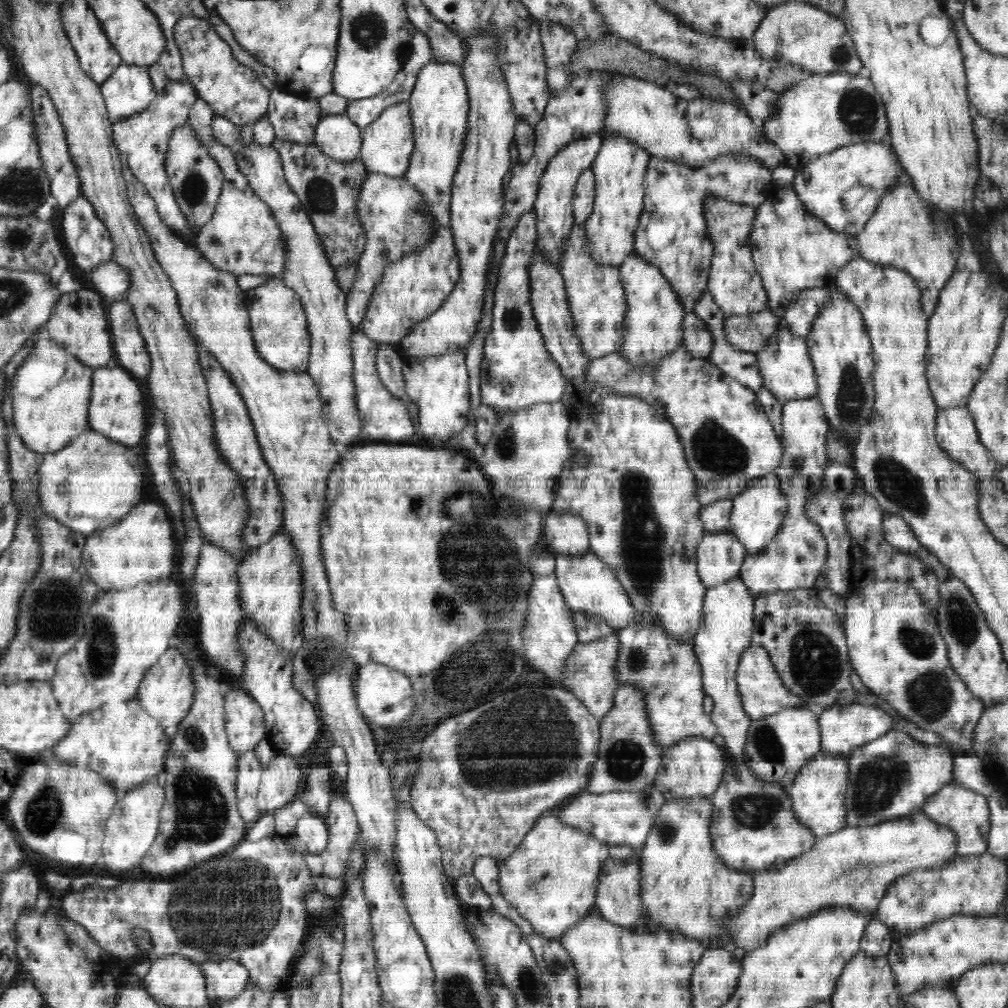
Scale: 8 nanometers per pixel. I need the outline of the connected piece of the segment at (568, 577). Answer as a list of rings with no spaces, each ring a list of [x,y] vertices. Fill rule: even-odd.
[[[590,550],[583,555],[555,554],[555,573],[558,588],[566,605],[576,615],[600,616],[613,630],[629,627],[635,620],[635,608],[616,573],[603,560]]]

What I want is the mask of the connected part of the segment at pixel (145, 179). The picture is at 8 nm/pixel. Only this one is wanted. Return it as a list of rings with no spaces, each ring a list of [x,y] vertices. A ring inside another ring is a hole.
[[[170,80],[164,86],[164,90],[157,93],[156,98],[146,110],[112,124],[113,141],[119,154],[124,159],[126,166],[134,173],[134,177],[144,183],[148,194],[157,203],[158,213],[160,213],[163,223],[178,235],[186,234],[186,236],[196,235],[199,230],[196,225],[188,223],[188,219],[180,210],[180,205],[176,203],[176,197],[174,197],[165,171],[165,157],[168,152],[168,141],[171,139],[174,129],[187,122],[187,116],[196,99],[195,88],[190,82]]]

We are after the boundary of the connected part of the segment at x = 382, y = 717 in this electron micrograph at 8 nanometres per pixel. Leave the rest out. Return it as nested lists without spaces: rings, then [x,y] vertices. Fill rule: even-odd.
[[[370,660],[353,672],[358,709],[372,728],[386,728],[404,721],[411,713],[412,679],[389,666]]]

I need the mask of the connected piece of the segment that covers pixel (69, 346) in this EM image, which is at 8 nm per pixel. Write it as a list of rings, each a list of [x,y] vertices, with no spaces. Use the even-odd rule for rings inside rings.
[[[93,289],[61,294],[48,322],[44,325],[48,336],[76,356],[85,366],[107,367],[114,364],[115,350],[110,338],[110,323],[106,314],[107,303]]]

